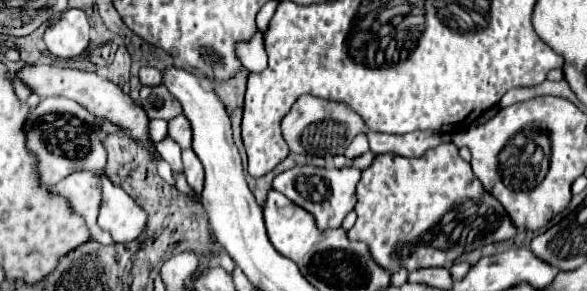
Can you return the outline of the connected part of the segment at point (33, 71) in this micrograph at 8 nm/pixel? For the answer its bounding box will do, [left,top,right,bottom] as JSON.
[17,65,155,153]

